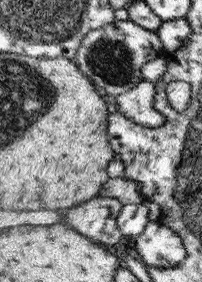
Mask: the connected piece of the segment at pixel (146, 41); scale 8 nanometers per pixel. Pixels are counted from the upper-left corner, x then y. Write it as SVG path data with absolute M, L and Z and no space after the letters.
M128 19L89 33L75 61L103 92L118 97L144 83L144 65L164 56L165 52L165 43L157 31Z

